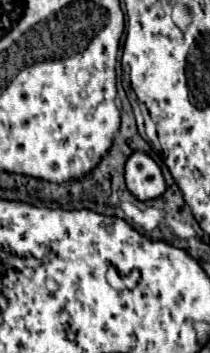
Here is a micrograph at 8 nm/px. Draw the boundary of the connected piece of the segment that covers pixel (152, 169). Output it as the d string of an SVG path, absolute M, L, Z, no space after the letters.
M132 152L126 160L126 186L138 200L158 198L164 190L164 178L158 164L146 152Z

